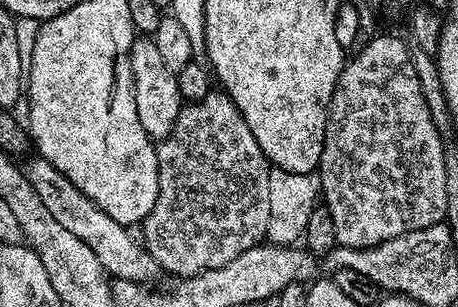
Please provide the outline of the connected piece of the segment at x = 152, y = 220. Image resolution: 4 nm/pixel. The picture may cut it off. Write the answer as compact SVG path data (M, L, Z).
M210 90L207 98L186 103L169 136L161 140L156 149L159 194L151 214L143 221L143 243L162 273L170 272L173 278L184 278L227 266L231 258L239 258L243 250L251 250L266 239L271 218L271 165L259 142L255 142L251 126L247 126L243 114L224 91Z

